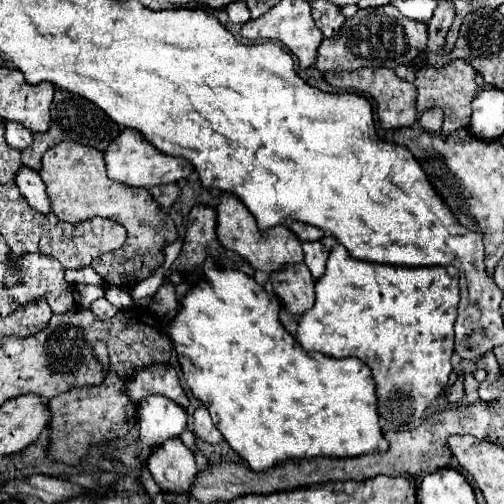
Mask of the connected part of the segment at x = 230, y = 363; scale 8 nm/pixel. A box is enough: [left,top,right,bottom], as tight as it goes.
[166,261,388,471]

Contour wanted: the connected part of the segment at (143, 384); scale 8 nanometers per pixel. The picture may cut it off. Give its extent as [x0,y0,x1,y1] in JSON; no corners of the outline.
[126,363,188,407]

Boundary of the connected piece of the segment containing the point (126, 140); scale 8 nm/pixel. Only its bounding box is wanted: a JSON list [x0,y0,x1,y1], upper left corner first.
[106,129,194,189]

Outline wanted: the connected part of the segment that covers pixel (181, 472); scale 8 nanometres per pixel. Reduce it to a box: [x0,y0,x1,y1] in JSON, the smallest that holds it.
[146,437,198,493]

